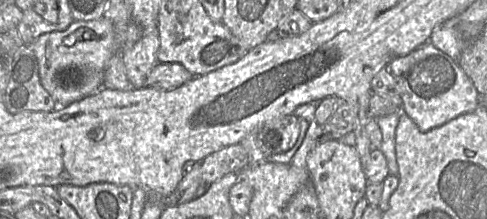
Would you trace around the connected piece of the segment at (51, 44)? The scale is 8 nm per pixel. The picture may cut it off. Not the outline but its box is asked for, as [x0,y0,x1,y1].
[31,17,141,108]

